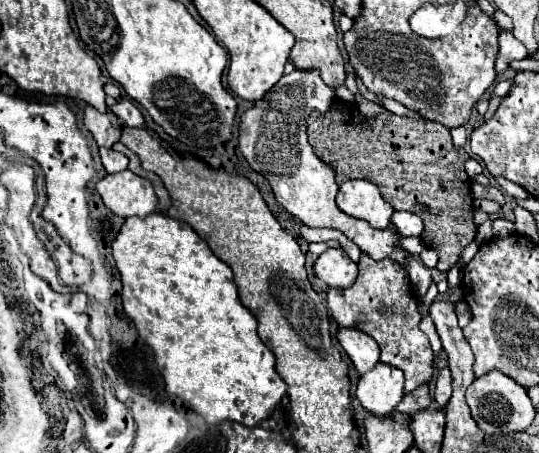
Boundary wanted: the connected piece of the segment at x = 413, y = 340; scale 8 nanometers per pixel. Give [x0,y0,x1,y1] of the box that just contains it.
[328,254,434,392]

